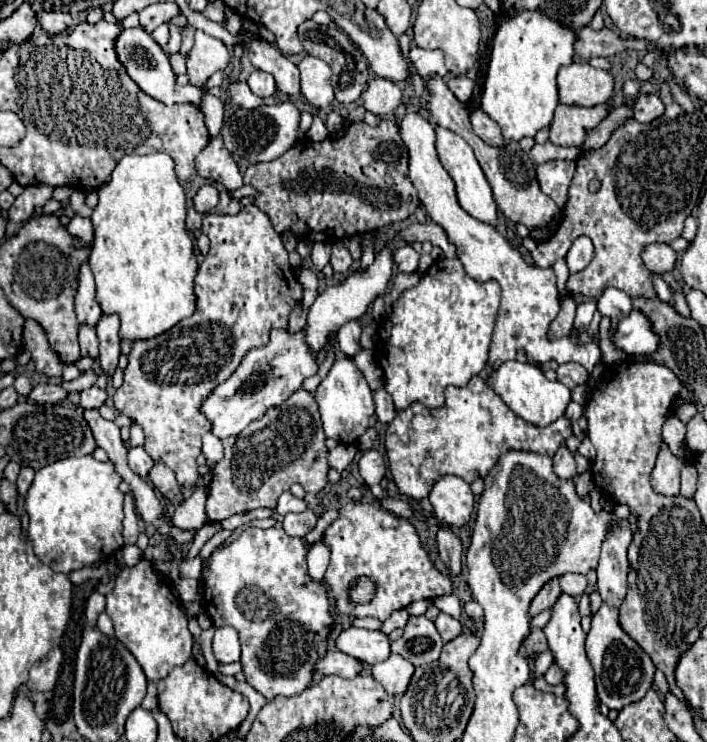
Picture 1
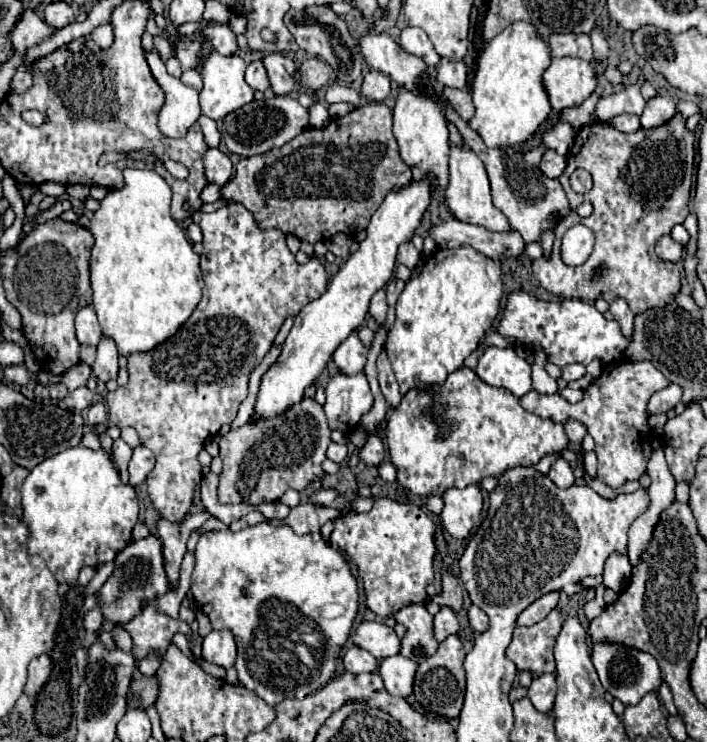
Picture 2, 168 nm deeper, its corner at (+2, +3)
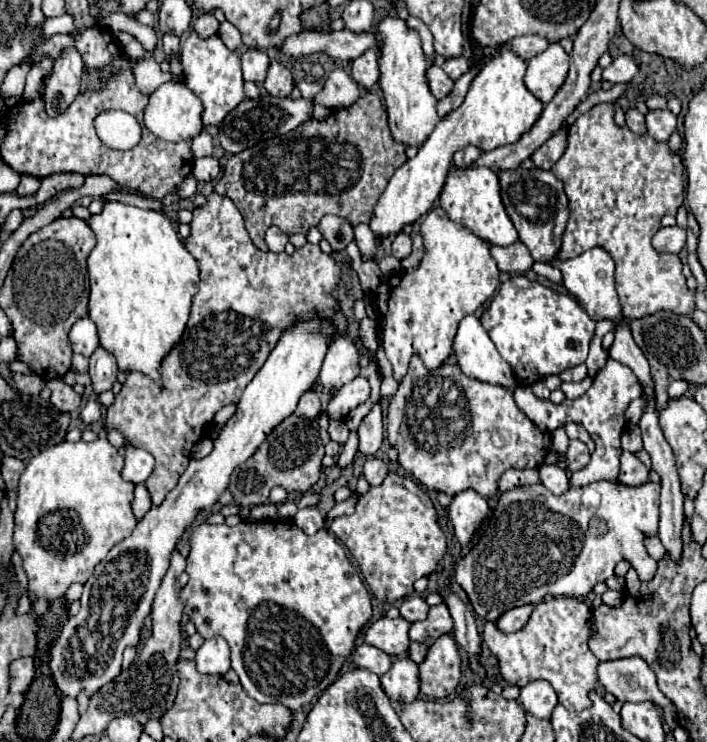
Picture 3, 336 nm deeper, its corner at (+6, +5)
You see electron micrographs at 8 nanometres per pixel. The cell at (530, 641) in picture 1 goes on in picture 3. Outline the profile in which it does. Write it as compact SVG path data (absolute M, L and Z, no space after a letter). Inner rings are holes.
M575 597L543 599L535 605L527 625L515 633L501 633L495 625L483 627L483 643L499 661L501 677L517 687L531 681L545 679L557 693L557 699L569 711L583 711L591 707L589 693L599 691L597 665L599 659L591 653L587 641L591 639L591 607Z

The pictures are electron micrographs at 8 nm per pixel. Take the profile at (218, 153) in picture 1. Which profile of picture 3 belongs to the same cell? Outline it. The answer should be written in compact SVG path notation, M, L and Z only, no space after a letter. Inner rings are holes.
M215 157L195 159L193 175L197 177L197 181L213 181L219 175L219 161Z

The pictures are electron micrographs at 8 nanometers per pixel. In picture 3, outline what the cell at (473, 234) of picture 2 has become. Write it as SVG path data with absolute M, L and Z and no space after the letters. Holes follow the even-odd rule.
M521 241L513 243L509 247L489 245L489 251L491 251L499 271L505 271L505 273L527 273L533 265L533 257Z

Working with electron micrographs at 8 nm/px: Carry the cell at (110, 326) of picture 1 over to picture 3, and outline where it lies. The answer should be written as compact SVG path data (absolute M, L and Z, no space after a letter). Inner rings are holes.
M97 349L91 359L89 359L89 377L91 377L91 383L93 383L93 391L99 395L103 391L109 391L115 383L115 377L117 377L117 363L115 363L115 357L105 351L105 349Z

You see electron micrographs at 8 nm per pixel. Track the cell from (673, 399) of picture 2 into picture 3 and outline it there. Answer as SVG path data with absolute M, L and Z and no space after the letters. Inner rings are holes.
M645 397L635 399L635 401L627 407L627 411L625 411L625 419L627 419L629 425L635 425L635 423L639 421L639 417L641 417L641 413L643 413L643 405L645 405Z

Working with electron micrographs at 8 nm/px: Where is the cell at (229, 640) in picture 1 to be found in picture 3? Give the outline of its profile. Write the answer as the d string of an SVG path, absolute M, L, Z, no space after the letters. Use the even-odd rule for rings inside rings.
M213 637L207 639L197 655L195 655L195 665L199 673L205 675L225 675L231 669L229 661L229 645L223 637Z

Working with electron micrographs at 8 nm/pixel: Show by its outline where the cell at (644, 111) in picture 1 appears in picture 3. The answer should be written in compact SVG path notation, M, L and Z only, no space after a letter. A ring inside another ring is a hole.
M669 109L649 111L649 113L647 113L647 133L649 133L655 141L667 143L675 129L677 129L677 117L675 117Z

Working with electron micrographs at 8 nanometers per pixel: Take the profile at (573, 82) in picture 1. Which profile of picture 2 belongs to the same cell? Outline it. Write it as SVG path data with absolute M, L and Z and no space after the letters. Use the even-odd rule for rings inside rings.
M575 57L553 59L543 83L555 111L579 107L597 89L597 71L589 61Z

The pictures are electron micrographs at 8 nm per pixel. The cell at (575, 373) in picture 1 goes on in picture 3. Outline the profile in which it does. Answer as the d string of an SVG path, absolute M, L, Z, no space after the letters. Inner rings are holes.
M583 363L583 365L577 365L577 367L571 367L571 369L567 369L567 371L563 371L563 373L559 375L561 381L583 381L585 377L587 377L587 367L585 367L585 363Z

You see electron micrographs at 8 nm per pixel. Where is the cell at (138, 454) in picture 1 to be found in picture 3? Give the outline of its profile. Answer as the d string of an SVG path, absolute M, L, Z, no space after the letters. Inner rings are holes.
M127 445L125 467L121 471L121 477L131 483L145 483L151 473L153 473L153 455L147 453L145 449Z

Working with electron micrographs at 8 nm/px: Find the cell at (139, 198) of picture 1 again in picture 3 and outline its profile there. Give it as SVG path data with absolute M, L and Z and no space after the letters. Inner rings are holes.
M109 201L99 215L89 219L89 227L97 235L97 245L87 259L91 283L89 319L97 325L101 347L115 355L121 371L139 371L159 379L159 365L179 343L189 319L191 299L199 283L197 261L183 247L171 221L157 211Z

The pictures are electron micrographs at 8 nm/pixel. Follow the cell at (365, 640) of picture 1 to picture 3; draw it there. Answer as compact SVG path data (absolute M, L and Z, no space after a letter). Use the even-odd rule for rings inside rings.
M381 617L365 631L365 643L383 649L389 655L403 655L409 649L409 627L411 623L403 617L389 619Z

